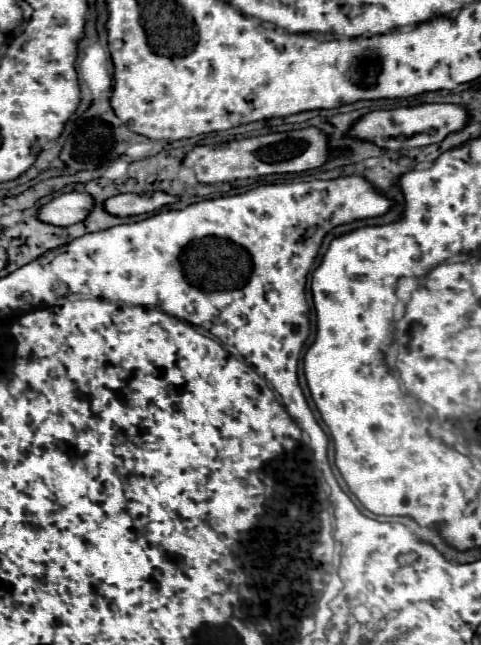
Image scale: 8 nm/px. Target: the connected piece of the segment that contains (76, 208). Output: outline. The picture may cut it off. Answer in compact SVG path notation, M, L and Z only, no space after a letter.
M69 192L53 198L45 206L39 208L37 216L45 224L55 224L55 226L71 226L81 222L89 210L93 208L93 198L89 194L79 194L79 192Z

